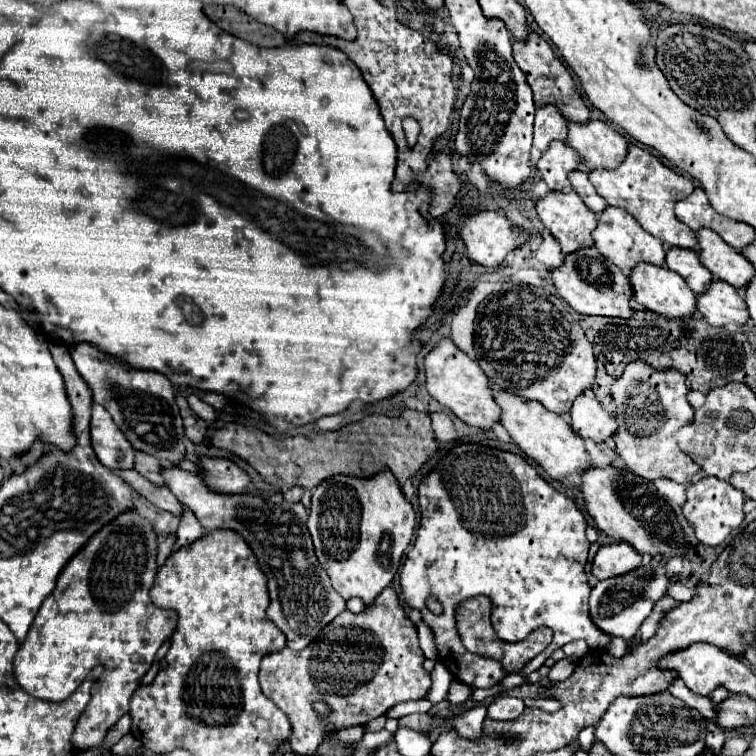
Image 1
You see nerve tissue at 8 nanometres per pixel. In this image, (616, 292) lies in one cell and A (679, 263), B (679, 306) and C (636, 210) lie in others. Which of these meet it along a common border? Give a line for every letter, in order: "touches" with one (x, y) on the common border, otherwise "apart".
A: apart
B: touches (631, 286)
C: apart

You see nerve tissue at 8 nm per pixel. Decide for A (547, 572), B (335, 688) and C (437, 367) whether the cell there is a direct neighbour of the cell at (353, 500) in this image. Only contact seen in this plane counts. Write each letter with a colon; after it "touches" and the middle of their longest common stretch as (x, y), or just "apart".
A: touches (408, 549)
B: touches (376, 597)
C: apart

